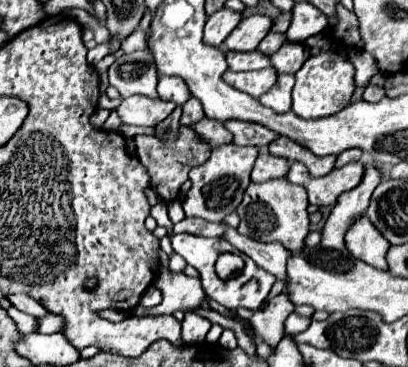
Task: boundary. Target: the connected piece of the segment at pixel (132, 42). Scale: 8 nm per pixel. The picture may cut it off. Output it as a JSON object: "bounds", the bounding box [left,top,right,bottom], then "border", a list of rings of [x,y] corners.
{"bounds":[122,30,148,52],"border":[[[136,30],[134,34],[130,34],[130,36],[122,42],[122,52],[144,50],[144,48],[146,48],[146,40],[148,40],[148,34],[142,32],[142,30]]]}

